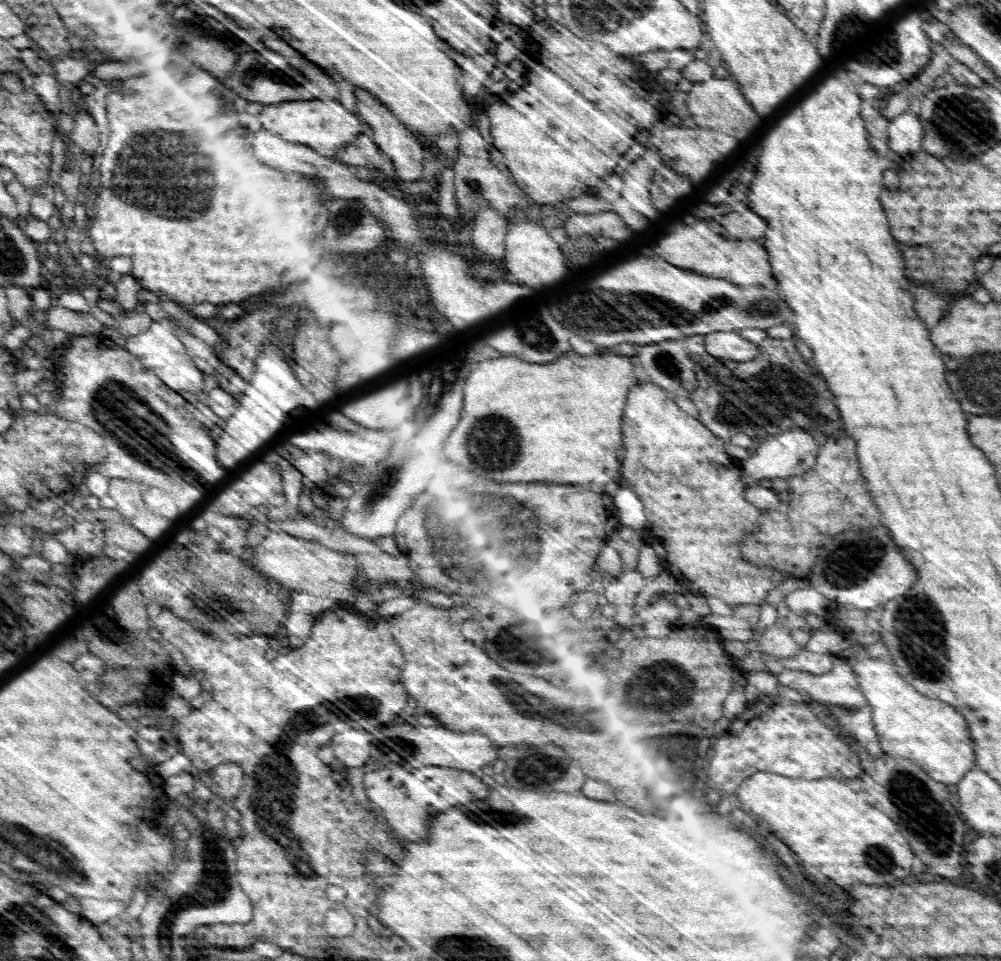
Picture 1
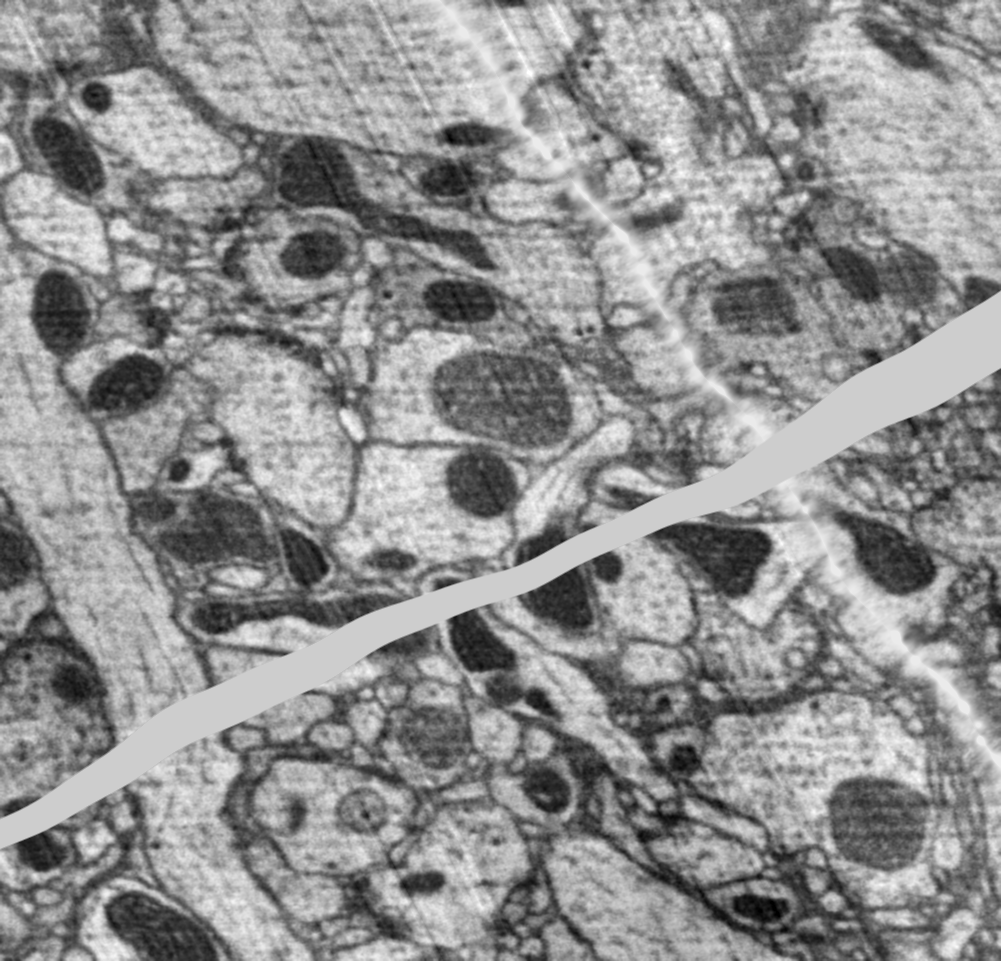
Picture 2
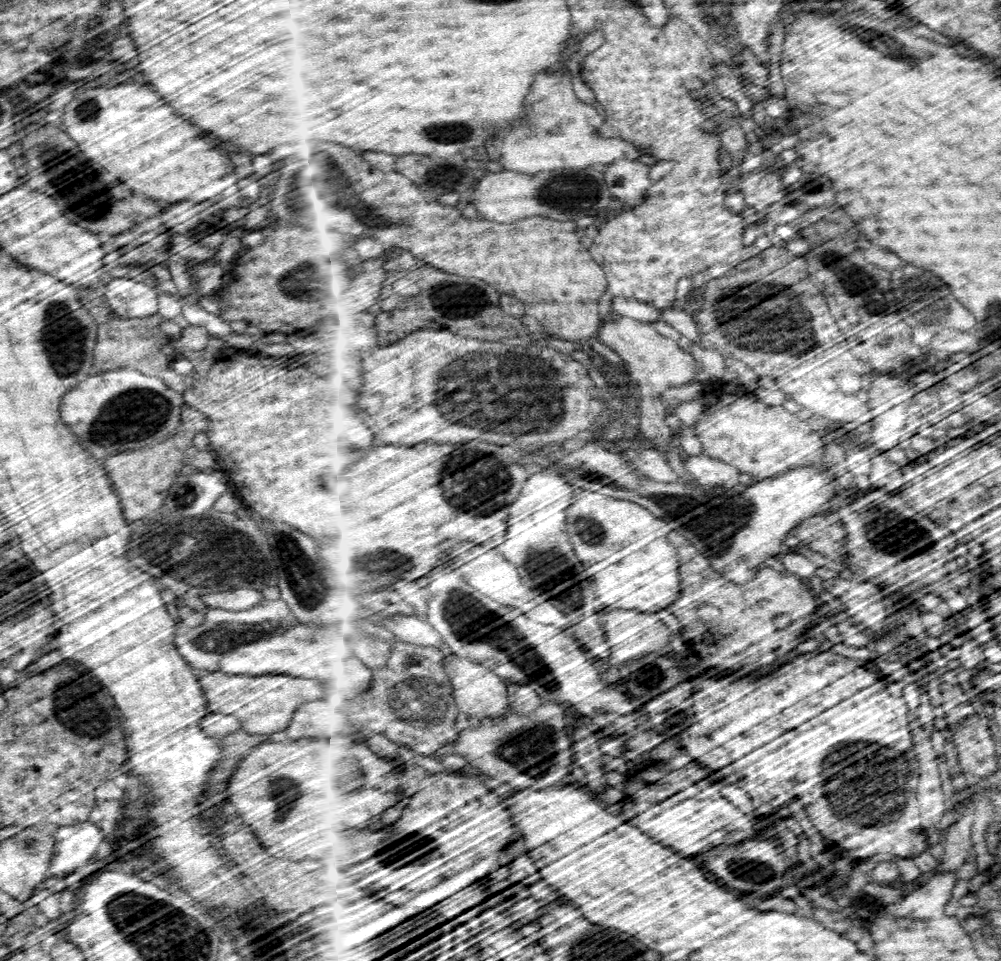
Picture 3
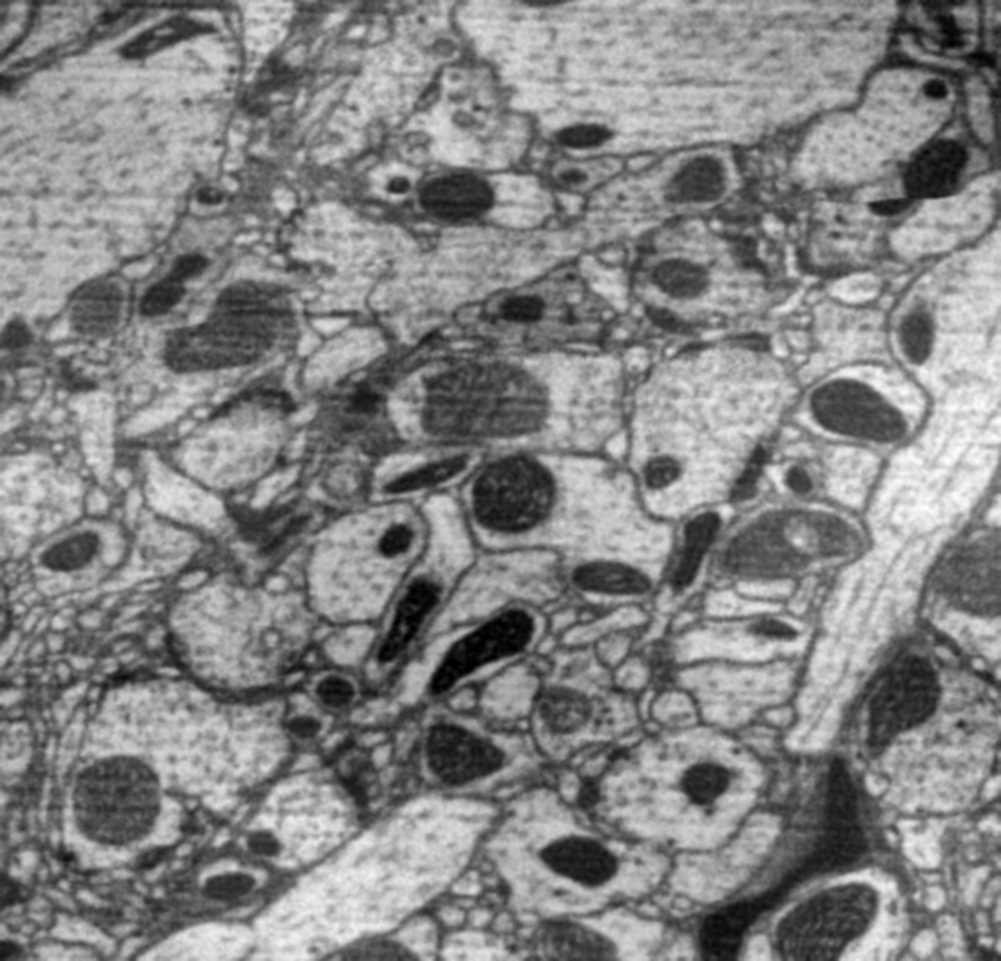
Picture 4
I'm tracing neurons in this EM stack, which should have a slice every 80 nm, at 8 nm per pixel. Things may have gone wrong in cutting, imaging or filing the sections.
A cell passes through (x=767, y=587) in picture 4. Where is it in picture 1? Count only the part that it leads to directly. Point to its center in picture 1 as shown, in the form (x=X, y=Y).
(x=728, y=345)

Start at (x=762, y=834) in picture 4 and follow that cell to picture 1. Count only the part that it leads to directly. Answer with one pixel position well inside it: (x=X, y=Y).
(x=719, y=105)

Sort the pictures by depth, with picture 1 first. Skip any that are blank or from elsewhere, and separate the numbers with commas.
1, 2, 3, 4

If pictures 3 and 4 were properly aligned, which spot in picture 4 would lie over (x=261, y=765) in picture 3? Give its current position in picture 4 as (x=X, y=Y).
(x=723, y=758)

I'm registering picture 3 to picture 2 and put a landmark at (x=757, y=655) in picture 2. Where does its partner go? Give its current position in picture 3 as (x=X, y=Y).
(x=745, y=622)

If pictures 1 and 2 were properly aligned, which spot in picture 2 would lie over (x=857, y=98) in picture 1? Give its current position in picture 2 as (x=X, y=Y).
(x=146, y=863)

